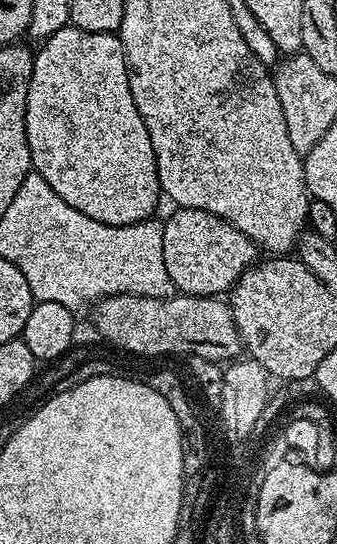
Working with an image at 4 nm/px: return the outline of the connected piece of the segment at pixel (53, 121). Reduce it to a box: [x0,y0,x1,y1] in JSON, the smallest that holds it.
[26,27,162,225]

